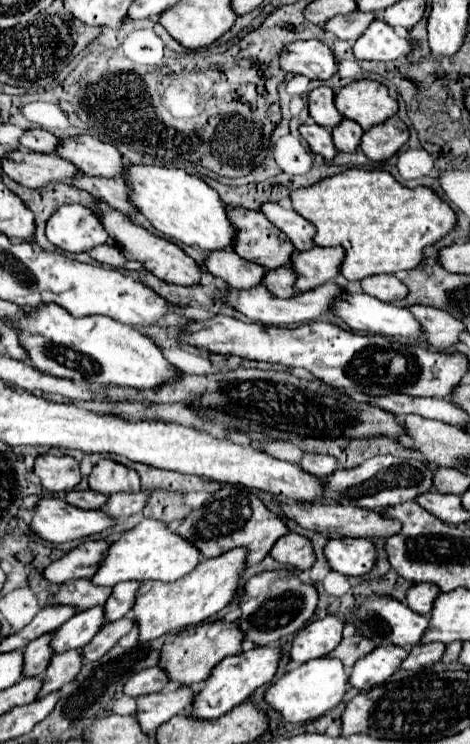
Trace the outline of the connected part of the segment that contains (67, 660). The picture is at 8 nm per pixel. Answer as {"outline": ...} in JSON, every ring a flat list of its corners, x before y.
{"outline":[[67,650,63,654,55,654,45,670,45,678,43,678,43,686,37,694,37,700,51,694,51,692,57,692,63,688,63,684,71,682,79,670,83,666,83,658,79,652,75,650]]}

